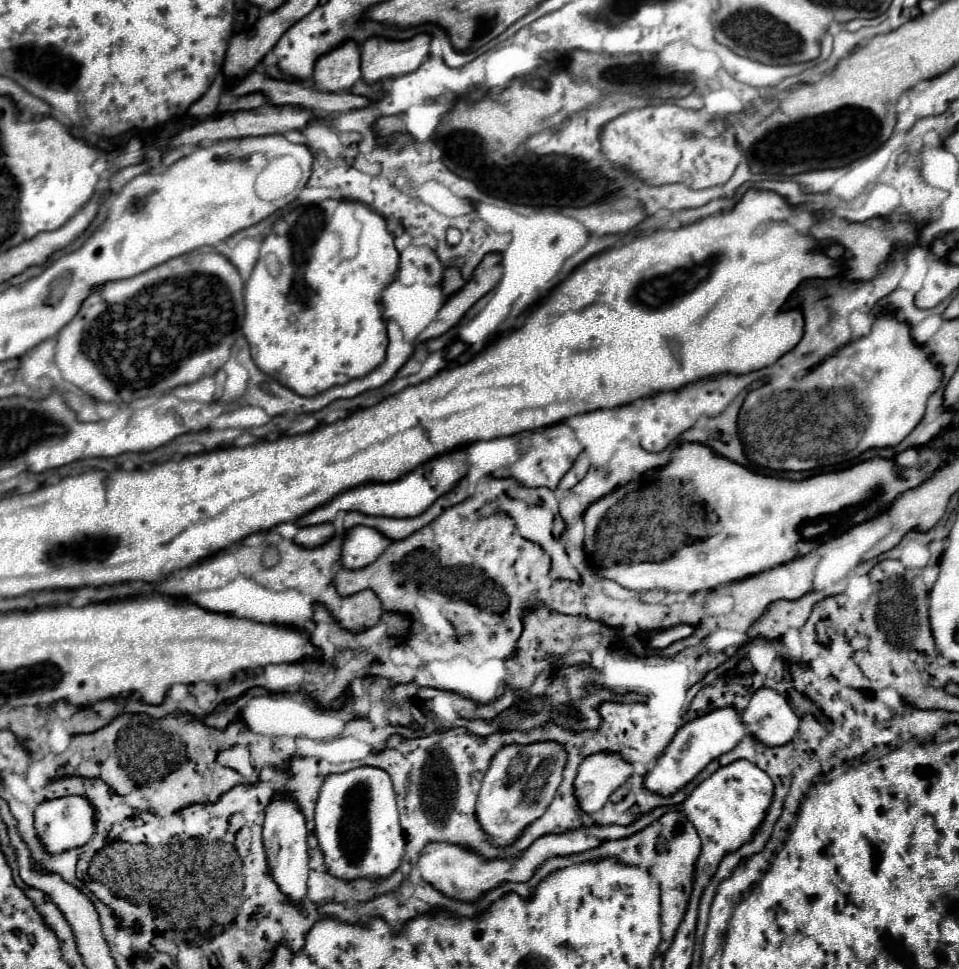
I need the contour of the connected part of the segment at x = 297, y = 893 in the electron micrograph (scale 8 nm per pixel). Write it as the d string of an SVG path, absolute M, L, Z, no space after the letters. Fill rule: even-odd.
M276 797L266 807L264 821L264 849L268 859L268 869L274 883L288 897L292 905L302 905L306 899L306 879L308 879L308 845L306 845L306 821L292 799Z

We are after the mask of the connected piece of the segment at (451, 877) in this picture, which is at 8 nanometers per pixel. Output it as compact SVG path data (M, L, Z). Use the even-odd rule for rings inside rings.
M658 807L646 815L640 815L632 825L628 827L620 827L620 825L606 825L606 827L582 827L580 833L562 833L562 835L544 835L542 839L536 839L522 857L518 859L508 859L508 861L490 861L486 863L486 859L478 859L478 855L470 855L470 851L462 851L462 847L450 847L448 843L430 843L430 847L426 847L420 855L418 861L418 871L422 875L422 879L426 883L430 883L436 891L440 891L442 895L456 899L456 901L464 901L464 903L474 903L478 901L486 891L496 889L504 883L526 883L532 879L534 871L548 859L552 857L560 857L560 855L576 855L588 849L596 849L600 847L604 841L614 841L614 839L626 839L642 829L646 829L650 823L658 821L668 809L672 807Z

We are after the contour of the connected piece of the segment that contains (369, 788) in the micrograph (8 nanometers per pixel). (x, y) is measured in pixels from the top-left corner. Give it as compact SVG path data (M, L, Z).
M360 767L326 777L316 803L316 837L332 877L344 881L388 879L402 863L404 835L398 823L392 781L386 771Z

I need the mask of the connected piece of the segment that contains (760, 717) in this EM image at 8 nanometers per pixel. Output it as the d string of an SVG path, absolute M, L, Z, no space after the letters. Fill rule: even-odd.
M762 687L762 689L758 689L758 691L752 695L748 707L744 709L744 713L742 713L742 723L748 727L748 733L750 733L758 743L762 743L762 745L766 745L766 747L778 747L778 745L786 745L786 743L792 741L792 737L794 737L796 731L798 731L800 719L796 717L796 713L792 711L792 707L788 705L788 701L786 701L782 695L778 695L774 689Z

